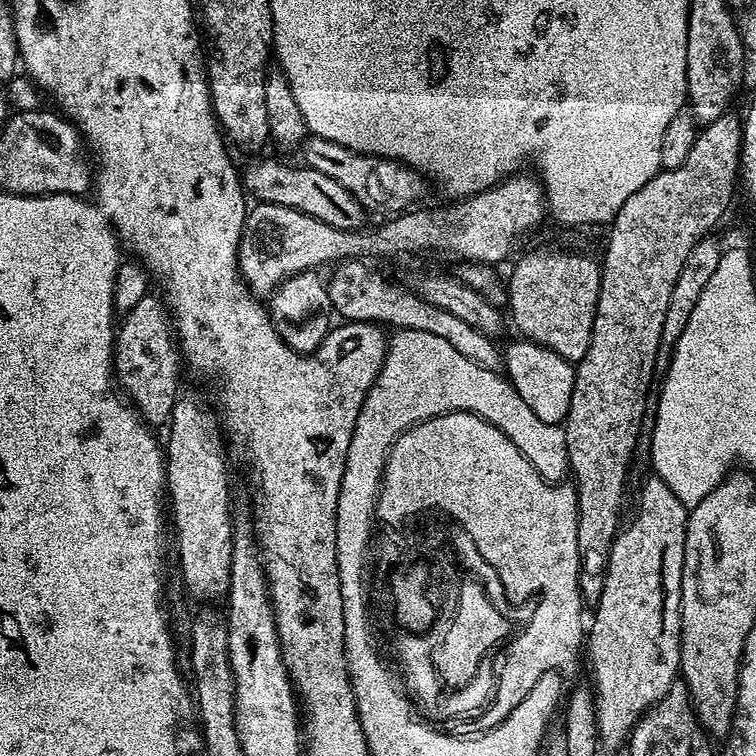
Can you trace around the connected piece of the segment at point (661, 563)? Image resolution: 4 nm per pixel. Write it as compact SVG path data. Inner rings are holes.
M655 474L649 475L649 480L640 488L640 493L636 496L636 513L632 516L632 521L625 523L616 533L616 541L612 543L610 558L608 559L608 573L602 586L602 598L594 605L593 614L590 616L590 627L586 632L586 664L592 671L592 676L596 679L594 683L594 695L596 703L597 734L599 743L606 749L616 748L625 743L631 736L640 717L649 708L655 708L657 702L672 689L677 683L680 670L680 587L682 586L682 570L684 569L684 551L686 550L686 526L688 525L689 509L685 508L678 498L674 498L674 490L666 486Z

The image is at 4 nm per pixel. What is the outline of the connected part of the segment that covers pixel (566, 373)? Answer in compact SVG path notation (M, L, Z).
M516 338L516 341L503 353L503 367L507 379L511 380L514 390L522 394L522 402L542 418L542 422L563 425L570 410L570 394L574 394L575 367L569 360L562 359L549 348L534 344L531 340Z

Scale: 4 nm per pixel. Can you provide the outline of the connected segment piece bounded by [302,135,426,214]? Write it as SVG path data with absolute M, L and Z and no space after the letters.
M309 135L302 145L303 163L307 167L326 174L326 178L334 178L341 186L346 186L354 198L365 210L372 208L376 212L399 214L413 206L419 205L424 196L426 180L415 168L401 164L396 160L387 160L385 156L368 156L365 152L355 152L333 140L321 136Z

